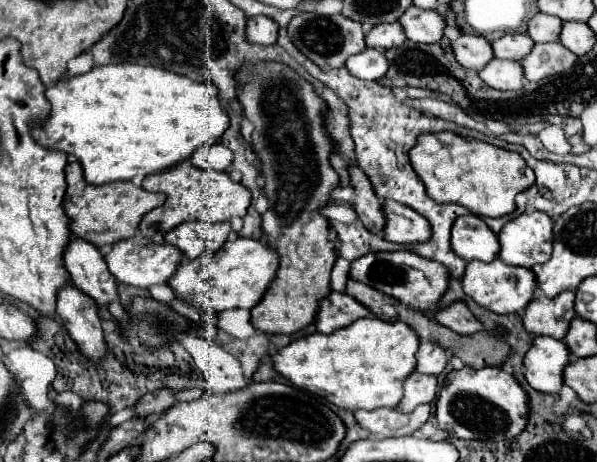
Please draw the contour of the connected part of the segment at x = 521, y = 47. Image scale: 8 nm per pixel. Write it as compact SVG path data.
M505 34L503 38L491 42L493 56L501 60L523 60L533 48L533 40L525 34Z

